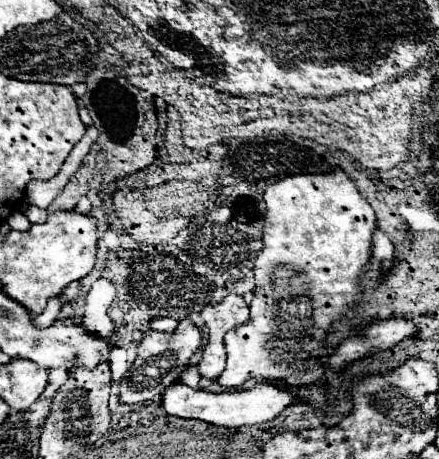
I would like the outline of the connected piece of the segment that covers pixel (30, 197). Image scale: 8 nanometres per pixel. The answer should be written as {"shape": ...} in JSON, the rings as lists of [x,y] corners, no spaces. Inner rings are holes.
{"shape":[[[91,124],[87,126],[85,136],[75,144],[75,148],[71,150],[71,154],[67,156],[67,160],[63,162],[59,174],[51,180],[31,180],[25,188],[25,200],[29,204],[35,204],[39,208],[47,208],[63,190],[63,186],[69,182],[69,178],[75,174],[77,166],[81,164],[81,160],[87,156],[91,144],[97,140],[97,128]]]}

